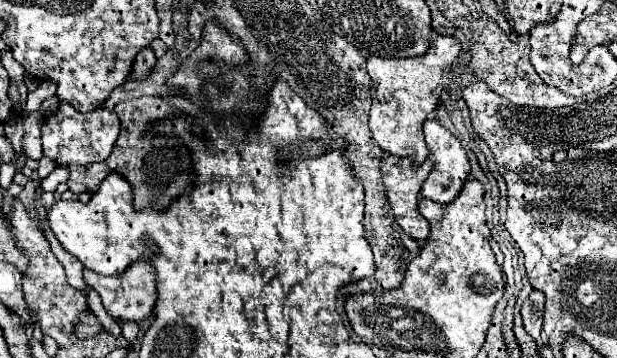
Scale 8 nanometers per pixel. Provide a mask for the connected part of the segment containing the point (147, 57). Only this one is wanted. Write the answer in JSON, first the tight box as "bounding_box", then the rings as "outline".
{"bounding_box":[131,48,157,80],"outline":[[[143,48],[137,58],[135,58],[135,64],[133,64],[133,72],[131,72],[131,80],[147,80],[153,66],[155,66],[157,58],[153,54],[151,48]]]}

